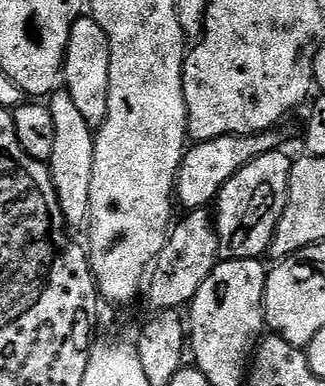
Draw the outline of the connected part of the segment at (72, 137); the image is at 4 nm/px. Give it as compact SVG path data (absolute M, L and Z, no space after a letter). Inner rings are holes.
M67 89L52 92L46 105L54 117L54 151L47 161L52 173L54 189L58 193L60 208L64 214L64 222L69 228L83 228L89 222L90 209L90 173L94 173L94 129L89 126L82 113L74 105L74 97L70 97Z

